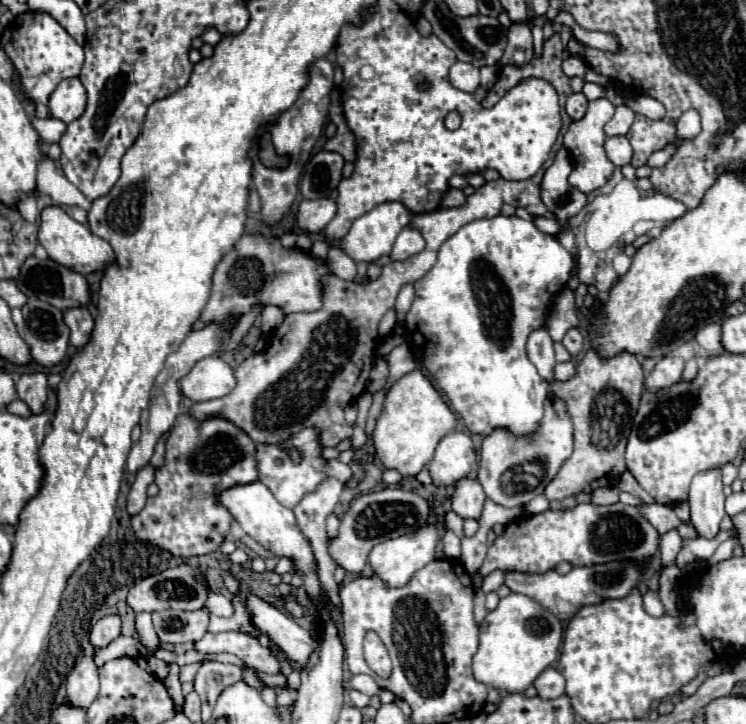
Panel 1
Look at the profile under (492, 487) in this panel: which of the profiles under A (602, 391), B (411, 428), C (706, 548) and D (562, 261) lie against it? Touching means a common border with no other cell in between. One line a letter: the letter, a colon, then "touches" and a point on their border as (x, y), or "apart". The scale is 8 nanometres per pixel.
A: touches (573, 437)
B: apart
C: apart
D: touches (513, 432)

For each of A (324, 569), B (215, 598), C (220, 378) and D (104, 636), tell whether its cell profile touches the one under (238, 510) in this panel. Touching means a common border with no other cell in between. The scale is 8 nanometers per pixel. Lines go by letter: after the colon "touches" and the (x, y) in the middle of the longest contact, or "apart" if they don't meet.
A: touches (311, 551)
B: apart
C: apart
D: apart

